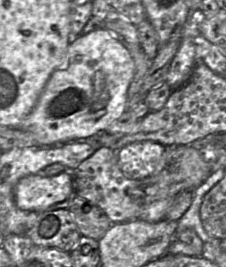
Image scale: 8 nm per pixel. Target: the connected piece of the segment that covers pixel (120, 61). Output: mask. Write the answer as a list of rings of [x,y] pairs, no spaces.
[[[96,29],[72,37],[65,56],[65,65],[49,77],[36,105],[19,128],[33,133],[39,144],[59,145],[105,133],[107,127],[128,110],[127,92],[135,70],[134,60],[126,47],[107,29]]]

